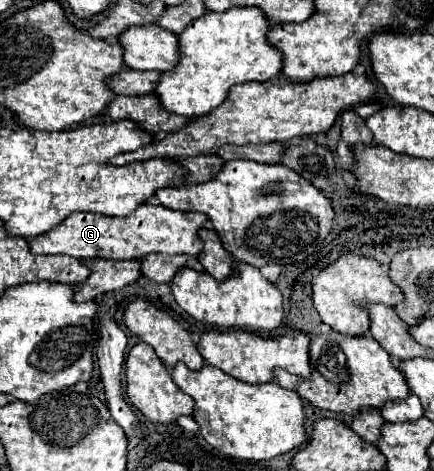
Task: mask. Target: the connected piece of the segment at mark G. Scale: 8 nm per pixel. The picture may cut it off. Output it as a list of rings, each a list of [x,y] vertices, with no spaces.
[[[141,204],[133,214],[125,218],[73,212],[53,230],[35,236],[27,242],[33,254],[67,254],[79,260],[139,260],[151,252],[197,256],[203,248],[203,242],[197,232],[203,228],[205,222],[207,216],[201,212],[177,212],[163,206]]]

